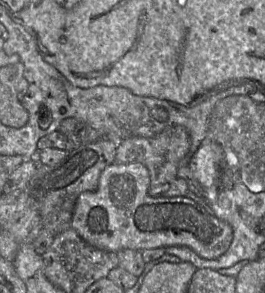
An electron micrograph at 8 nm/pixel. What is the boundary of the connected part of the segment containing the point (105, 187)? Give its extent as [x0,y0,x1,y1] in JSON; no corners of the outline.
[71,163,231,259]

